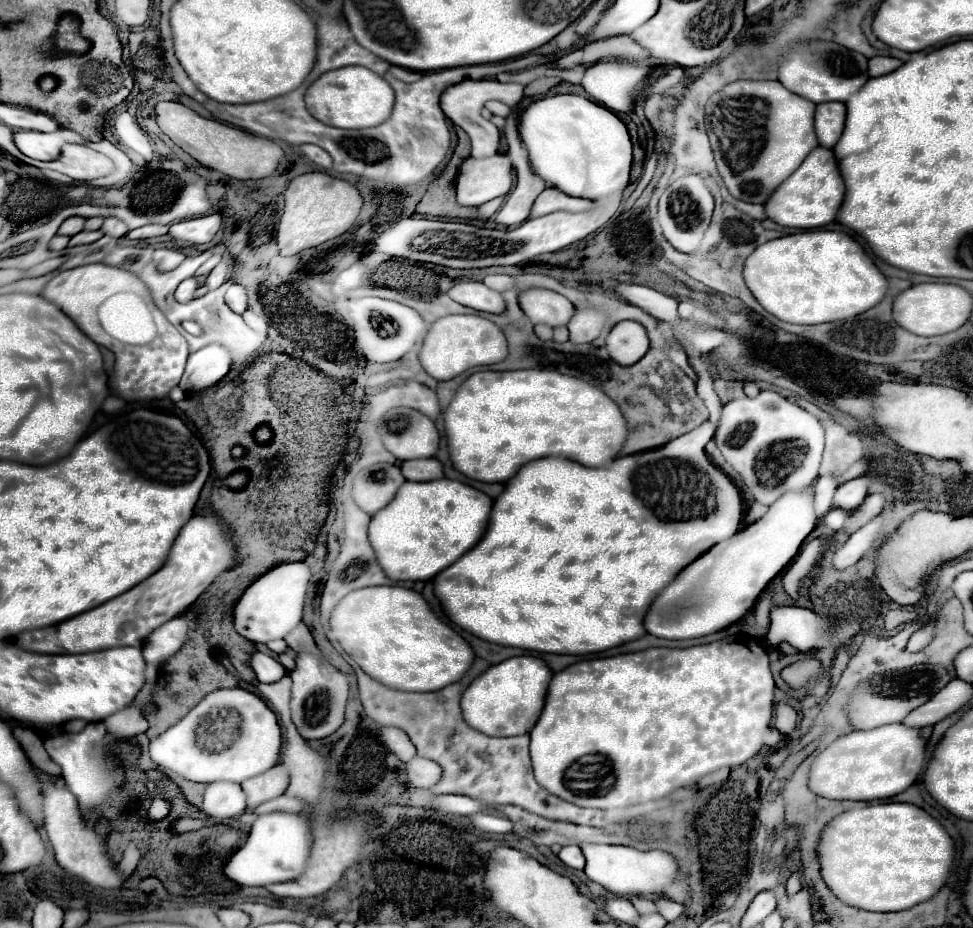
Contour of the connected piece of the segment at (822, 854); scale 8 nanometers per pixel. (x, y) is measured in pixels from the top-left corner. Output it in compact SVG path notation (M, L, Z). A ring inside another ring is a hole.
M869 804L843 812L817 842L821 878L847 906L899 912L929 900L945 884L955 846L945 828L913 804Z

